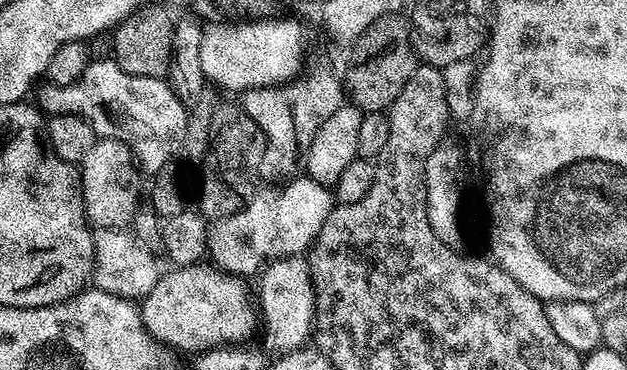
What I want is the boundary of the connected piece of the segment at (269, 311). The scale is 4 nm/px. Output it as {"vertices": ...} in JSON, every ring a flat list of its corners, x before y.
{"vertices":[[291,256,288,258,273,259,261,271,260,279,262,283,259,284,258,290,256,286,256,302,260,307,260,316,264,321,264,326,270,330,275,330,278,333,280,341,286,345,287,351,297,350,303,345,302,342,311,337,312,327,314,325,314,285,310,279,310,264,305,257]]}

